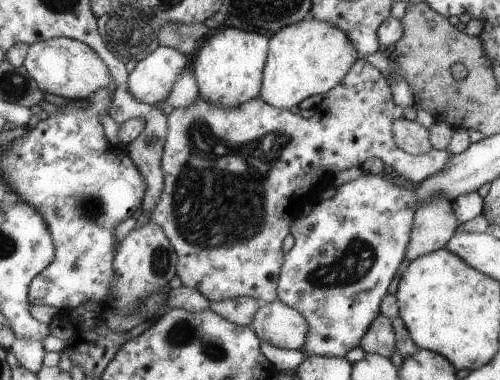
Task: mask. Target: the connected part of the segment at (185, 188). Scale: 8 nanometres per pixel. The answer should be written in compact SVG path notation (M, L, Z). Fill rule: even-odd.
M362 59L355 60L341 82L326 91L324 96L318 104L319 112L316 112L310 118L300 117L288 109L270 106L259 96L246 103L239 104L233 109L225 109L199 95L194 105L183 109L177 108L171 112L169 115L169 133L167 134L162 161L163 171L165 172L165 187L156 205L156 210L151 214L151 220L165 228L165 233L176 249L179 257L177 276L181 279L183 285L200 290L211 302L237 297L254 298L261 304L272 302L272 300L277 299L277 280L280 278L278 270L281 270L282 260L285 260L285 255L282 254L282 248L280 248L282 238L288 234L290 223L300 216L300 210L302 210L304 202L308 202L310 192L320 192L322 189L331 186L334 174L352 166L360 168L368 158L379 159L382 163L392 167L402 179L409 180L410 183L421 183L434 172L441 171L450 162L449 153L444 150L431 149L424 155L410 155L397 148L396 142L393 141L393 118L397 113L397 108L392 102L392 94L387 81L368 62L364 62Z

